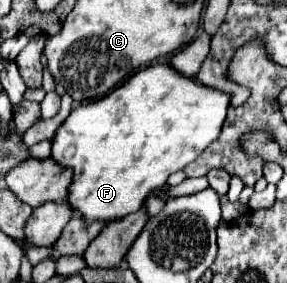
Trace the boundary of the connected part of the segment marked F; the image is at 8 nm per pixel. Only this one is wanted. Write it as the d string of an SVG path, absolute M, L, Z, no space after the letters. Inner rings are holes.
M155 64L139 70L131 76L131 80L115 88L105 98L73 108L67 120L57 128L51 146L51 158L59 166L73 168L73 180L67 194L71 210L83 216L85 226L93 222L109 224L137 212L149 194L163 188L173 172L191 164L219 136L229 100L229 94L179 76L179 72L175 72L169 64Z

